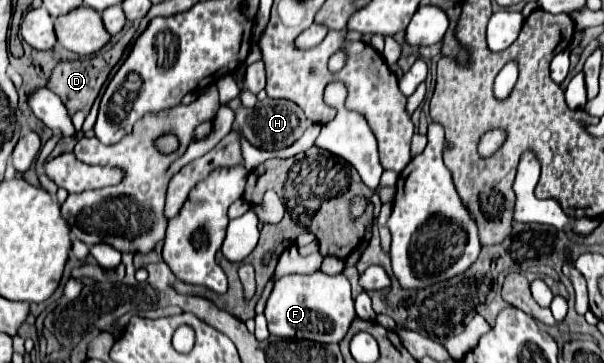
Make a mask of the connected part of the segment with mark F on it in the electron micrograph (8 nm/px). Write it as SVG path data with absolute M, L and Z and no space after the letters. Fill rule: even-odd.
M315 271L311 275L285 275L277 279L271 297L267 299L265 317L269 333L275 337L339 343L347 335L349 325L357 317L357 313L351 299L351 287L345 275L325 275L323 271Z

